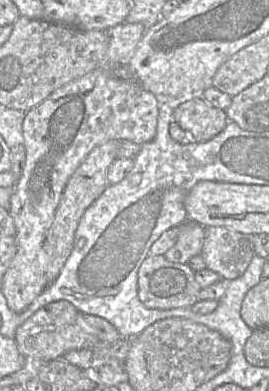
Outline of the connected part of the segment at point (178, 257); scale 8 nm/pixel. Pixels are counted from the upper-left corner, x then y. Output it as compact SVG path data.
M186 221L180 226L176 242L164 254L165 259L173 263L187 264L193 256L200 255L204 237L204 226Z

